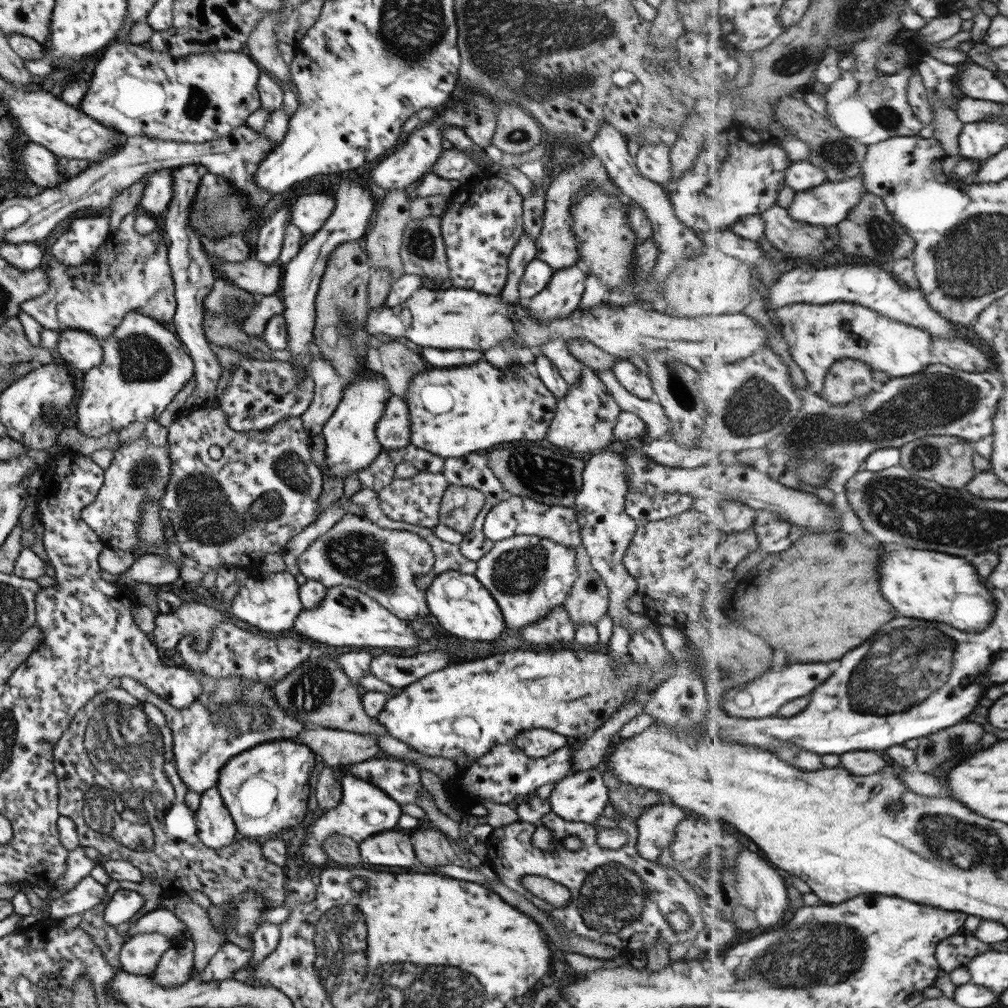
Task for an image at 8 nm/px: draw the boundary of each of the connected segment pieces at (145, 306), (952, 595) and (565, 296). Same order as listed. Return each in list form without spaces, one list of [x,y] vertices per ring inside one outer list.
[[[137,211],[123,216],[113,233],[109,233],[101,244],[97,253],[85,263],[77,267],[65,267],[54,262],[50,256],[47,258],[47,266],[42,270],[47,274],[48,288],[36,298],[21,302],[18,310],[29,314],[43,329],[64,331],[83,330],[99,340],[107,338],[115,327],[121,323],[125,313],[137,311],[143,315],[149,315],[152,320],[159,321],[167,326],[173,322],[175,312],[174,282],[170,274],[167,255],[167,240],[163,236],[163,230],[153,230],[150,234],[140,236],[133,227]]]
[[[885,548],[879,574],[881,592],[897,608],[899,616],[941,621],[961,631],[977,633],[989,627],[997,613],[997,602],[977,568],[957,555],[913,548]]]
[[[575,266],[557,270],[544,289],[522,305],[529,316],[539,320],[565,318],[577,309],[584,290],[585,277]]]

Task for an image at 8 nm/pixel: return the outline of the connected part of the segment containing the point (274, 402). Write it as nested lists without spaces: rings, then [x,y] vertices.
[[[242,359],[231,373],[223,393],[214,398],[235,432],[262,430],[285,416],[300,416],[311,403],[314,384],[288,362]]]

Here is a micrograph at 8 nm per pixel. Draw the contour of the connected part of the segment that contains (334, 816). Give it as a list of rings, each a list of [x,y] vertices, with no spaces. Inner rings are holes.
[[[342,774],[339,780],[341,788],[341,799],[335,807],[321,811],[321,814],[313,820],[307,828],[304,828],[299,856],[305,864],[311,868],[319,868],[327,864],[326,853],[323,851],[322,843],[329,834],[342,834],[348,836],[353,842],[361,843],[365,838],[381,831],[396,830],[397,818],[402,813],[399,804],[391,800],[385,792],[378,790],[369,782],[359,778]]]

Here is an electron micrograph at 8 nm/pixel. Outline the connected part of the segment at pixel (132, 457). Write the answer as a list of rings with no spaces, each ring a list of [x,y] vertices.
[[[144,434],[137,440],[125,442],[118,445],[112,452],[109,466],[102,471],[102,485],[97,490],[93,502],[85,509],[81,510],[80,517],[91,530],[101,539],[103,547],[117,548],[127,551],[137,543],[137,527],[139,527],[139,517],[141,517],[140,506],[146,502],[152,502],[159,506],[161,496],[163,496],[165,485],[171,475],[171,460],[167,458],[169,450],[166,446],[153,446],[146,441]]]

